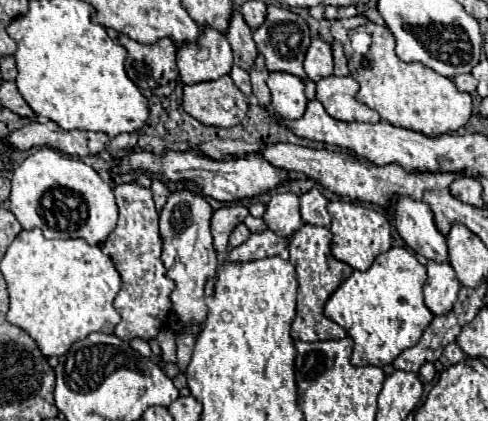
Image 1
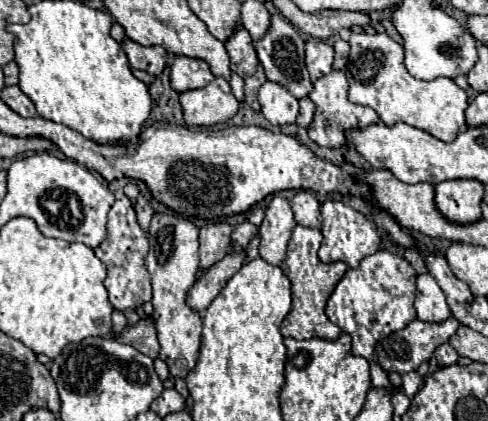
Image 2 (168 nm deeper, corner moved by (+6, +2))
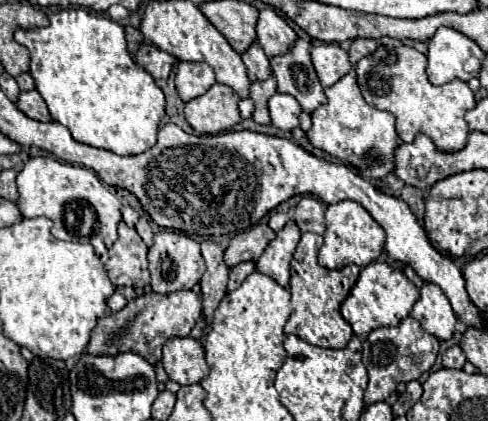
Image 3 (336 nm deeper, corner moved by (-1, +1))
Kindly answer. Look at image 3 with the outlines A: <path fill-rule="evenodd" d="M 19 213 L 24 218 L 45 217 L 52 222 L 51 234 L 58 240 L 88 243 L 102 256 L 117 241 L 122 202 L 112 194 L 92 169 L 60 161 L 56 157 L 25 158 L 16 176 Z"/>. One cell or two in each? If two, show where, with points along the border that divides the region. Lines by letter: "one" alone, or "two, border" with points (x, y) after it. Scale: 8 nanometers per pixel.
A: one

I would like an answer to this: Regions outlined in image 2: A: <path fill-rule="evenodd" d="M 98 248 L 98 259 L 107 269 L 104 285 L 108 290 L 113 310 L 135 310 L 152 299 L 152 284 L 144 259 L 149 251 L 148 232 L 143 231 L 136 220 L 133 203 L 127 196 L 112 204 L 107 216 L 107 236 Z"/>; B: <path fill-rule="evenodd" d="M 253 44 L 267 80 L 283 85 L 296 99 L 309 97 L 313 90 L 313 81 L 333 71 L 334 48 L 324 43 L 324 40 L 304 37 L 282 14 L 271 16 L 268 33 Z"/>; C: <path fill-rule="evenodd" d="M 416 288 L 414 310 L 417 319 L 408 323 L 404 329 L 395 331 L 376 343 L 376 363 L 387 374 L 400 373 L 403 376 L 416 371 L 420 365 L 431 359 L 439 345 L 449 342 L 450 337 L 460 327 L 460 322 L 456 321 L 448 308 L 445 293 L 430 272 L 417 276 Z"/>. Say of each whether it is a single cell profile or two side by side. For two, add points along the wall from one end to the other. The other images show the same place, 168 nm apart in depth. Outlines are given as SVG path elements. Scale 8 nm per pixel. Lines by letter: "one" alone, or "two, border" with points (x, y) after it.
A: one
B: two, border (306, 37), (304, 40), (304, 64), (312, 82)
C: two, border (451, 316), (441, 322), (428, 322), (417, 318)

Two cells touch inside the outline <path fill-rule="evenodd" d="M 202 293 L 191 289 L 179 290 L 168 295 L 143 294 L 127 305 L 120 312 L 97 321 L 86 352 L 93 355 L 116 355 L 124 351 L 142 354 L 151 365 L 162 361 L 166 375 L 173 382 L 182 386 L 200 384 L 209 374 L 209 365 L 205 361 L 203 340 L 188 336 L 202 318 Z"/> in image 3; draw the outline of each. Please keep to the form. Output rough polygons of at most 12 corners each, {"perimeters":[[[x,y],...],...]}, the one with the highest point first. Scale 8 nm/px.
{"perimeters":[[[202,293],[143,294],[97,321],[86,352],[142,354],[202,318]],[[173,336],[163,345],[166,375],[182,386],[209,374],[203,340]]]}

